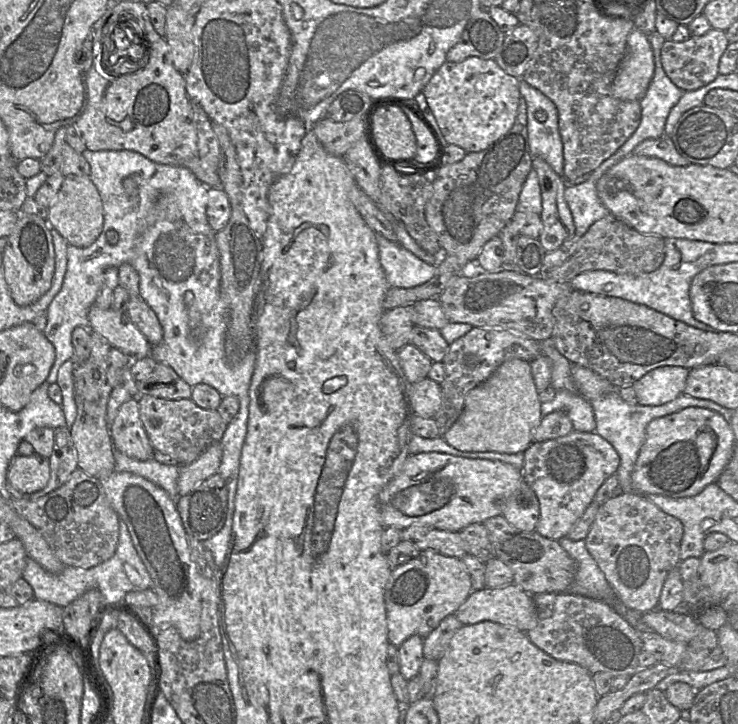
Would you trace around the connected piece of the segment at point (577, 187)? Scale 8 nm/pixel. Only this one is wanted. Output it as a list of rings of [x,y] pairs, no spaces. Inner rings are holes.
[[[588,179],[583,183],[568,184],[564,191],[565,201],[572,213],[575,235],[582,237],[592,224],[609,212],[597,193],[597,181]]]

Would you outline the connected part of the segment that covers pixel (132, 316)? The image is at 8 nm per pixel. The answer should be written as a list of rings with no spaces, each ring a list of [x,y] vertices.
[[[140,296],[130,297],[125,313],[151,345],[163,339],[163,328],[155,312]]]

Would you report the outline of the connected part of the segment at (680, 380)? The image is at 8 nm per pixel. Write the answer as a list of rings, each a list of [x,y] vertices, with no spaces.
[[[670,365],[649,371],[633,384],[638,403],[658,406],[674,400],[684,393],[689,371]]]

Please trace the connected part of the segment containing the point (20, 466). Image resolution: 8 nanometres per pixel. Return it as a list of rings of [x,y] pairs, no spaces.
[[[36,453],[30,456],[16,454],[7,472],[8,484],[22,493],[42,490],[50,478],[49,458]]]

